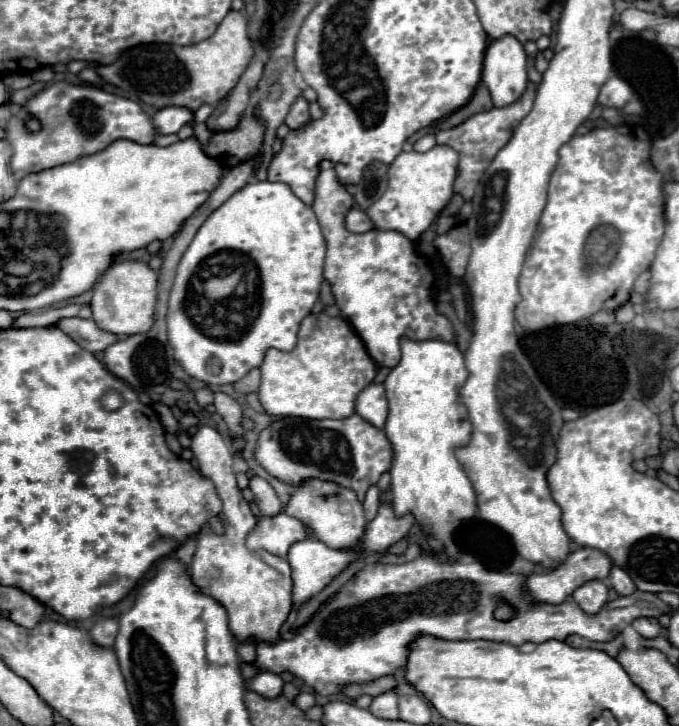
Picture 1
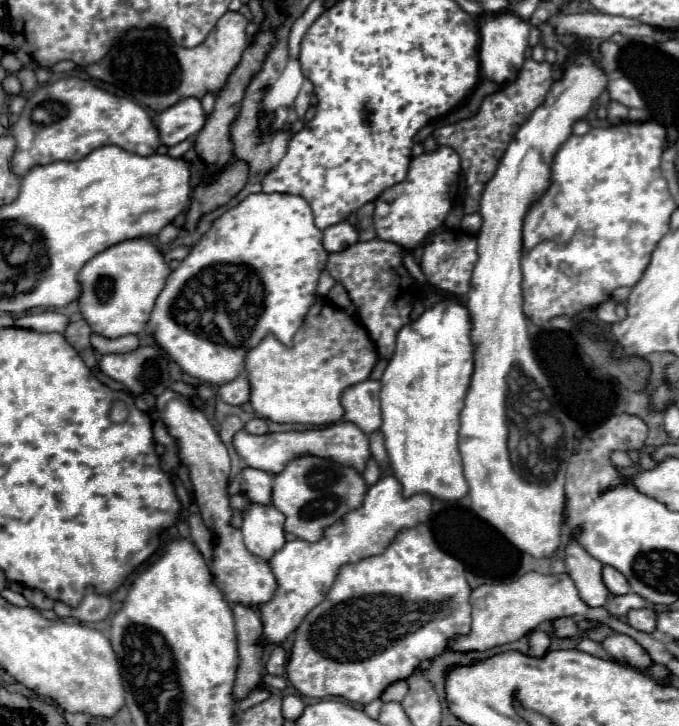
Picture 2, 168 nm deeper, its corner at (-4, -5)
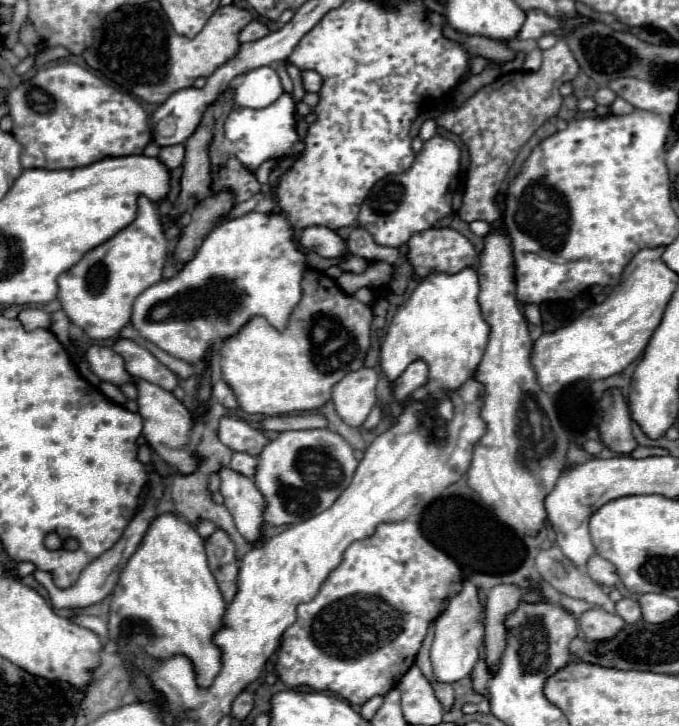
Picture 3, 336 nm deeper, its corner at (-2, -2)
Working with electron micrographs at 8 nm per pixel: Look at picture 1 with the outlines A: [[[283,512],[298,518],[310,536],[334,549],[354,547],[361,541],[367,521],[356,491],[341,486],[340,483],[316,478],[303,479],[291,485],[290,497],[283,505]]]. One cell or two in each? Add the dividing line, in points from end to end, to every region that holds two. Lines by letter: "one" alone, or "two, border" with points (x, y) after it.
A: one

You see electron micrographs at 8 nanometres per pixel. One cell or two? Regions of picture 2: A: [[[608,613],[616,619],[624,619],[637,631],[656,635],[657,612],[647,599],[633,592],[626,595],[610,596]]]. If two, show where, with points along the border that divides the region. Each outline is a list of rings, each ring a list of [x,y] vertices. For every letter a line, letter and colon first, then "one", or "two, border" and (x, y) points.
A: two, border (652, 605), (643, 608), (633, 608), (624, 618)

